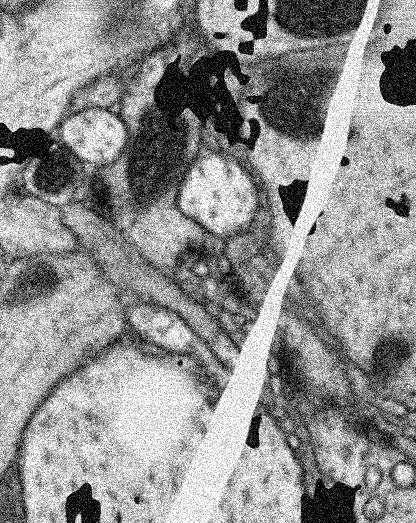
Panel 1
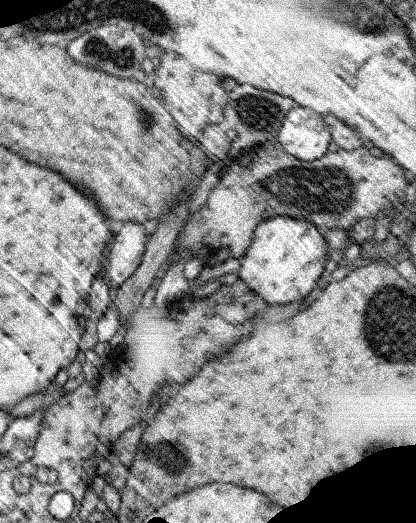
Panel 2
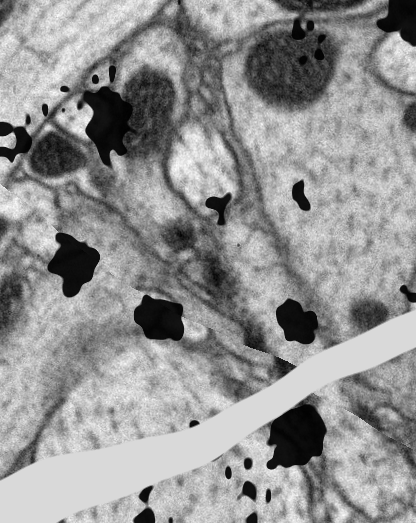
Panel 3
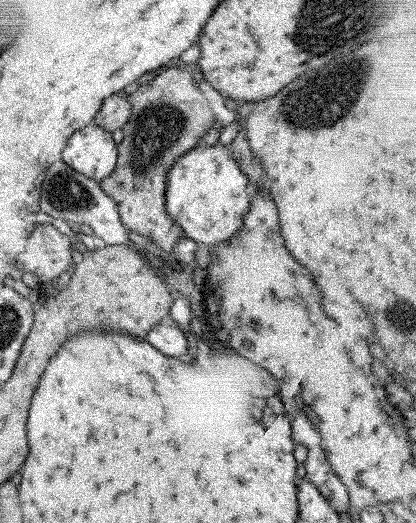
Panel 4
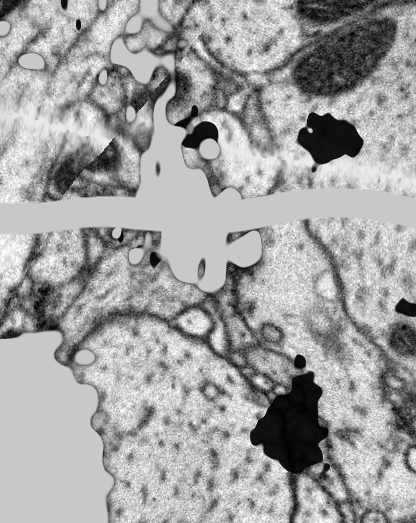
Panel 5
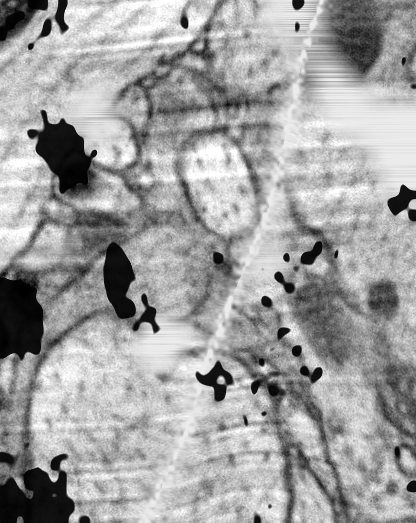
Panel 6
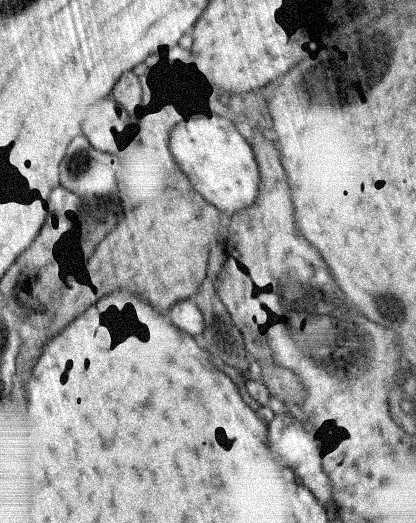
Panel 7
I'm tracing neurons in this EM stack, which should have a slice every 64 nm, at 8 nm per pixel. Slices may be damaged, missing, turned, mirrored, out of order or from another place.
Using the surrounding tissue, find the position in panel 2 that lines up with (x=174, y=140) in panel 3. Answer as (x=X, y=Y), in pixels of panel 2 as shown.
(x=305, y=218)

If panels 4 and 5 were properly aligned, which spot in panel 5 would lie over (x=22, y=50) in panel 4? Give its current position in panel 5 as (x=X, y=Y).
(x=24, y=16)

